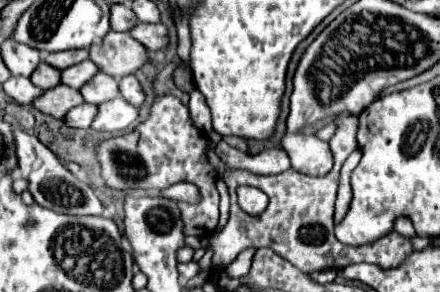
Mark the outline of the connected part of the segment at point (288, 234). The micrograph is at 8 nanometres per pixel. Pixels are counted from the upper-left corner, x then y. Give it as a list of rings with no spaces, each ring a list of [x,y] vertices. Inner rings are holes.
[[[341,113],[337,117],[337,123],[339,123],[337,133],[329,141],[331,153],[335,157],[335,165],[323,177],[309,177],[295,169],[287,169],[279,175],[255,175],[243,169],[225,169],[221,179],[225,181],[227,191],[231,195],[231,211],[229,211],[229,221],[225,223],[225,227],[209,237],[209,249],[213,251],[213,259],[211,259],[213,269],[225,269],[237,257],[237,253],[247,247],[271,247],[277,255],[281,255],[283,259],[289,259],[303,273],[313,273],[313,271],[323,271],[333,267],[339,271],[353,263],[373,263],[385,269],[389,269],[391,265],[397,267],[399,263],[403,263],[403,259],[413,251],[413,247],[411,247],[411,241],[401,237],[397,231],[387,233],[387,237],[381,237],[379,241],[373,241],[371,245],[343,245],[333,233],[333,225],[335,225],[333,205],[335,205],[337,189],[339,189],[339,171],[345,159],[357,149],[359,121],[357,121],[357,115]],[[239,185],[253,185],[269,197],[269,205],[261,215],[251,217],[239,209],[237,195],[235,195],[235,189]]]

